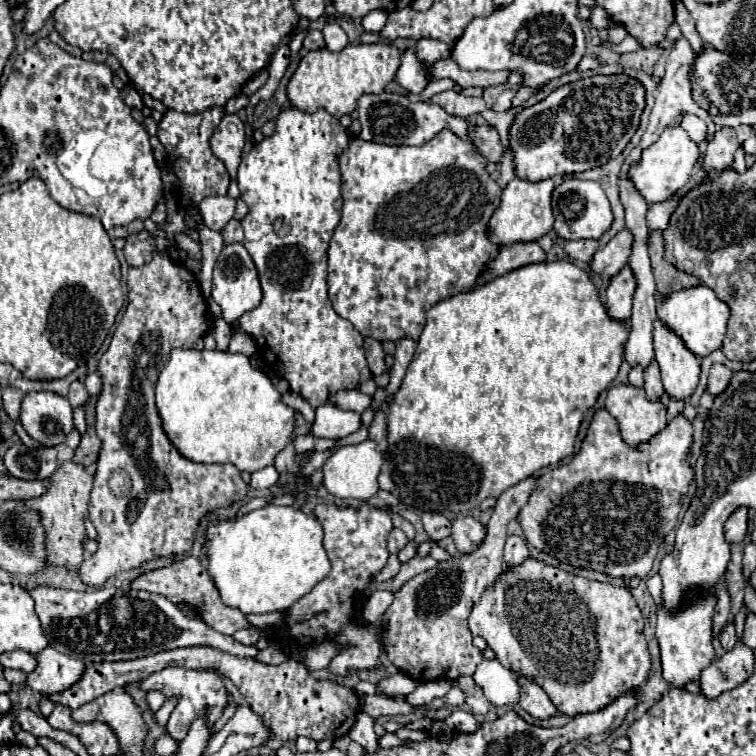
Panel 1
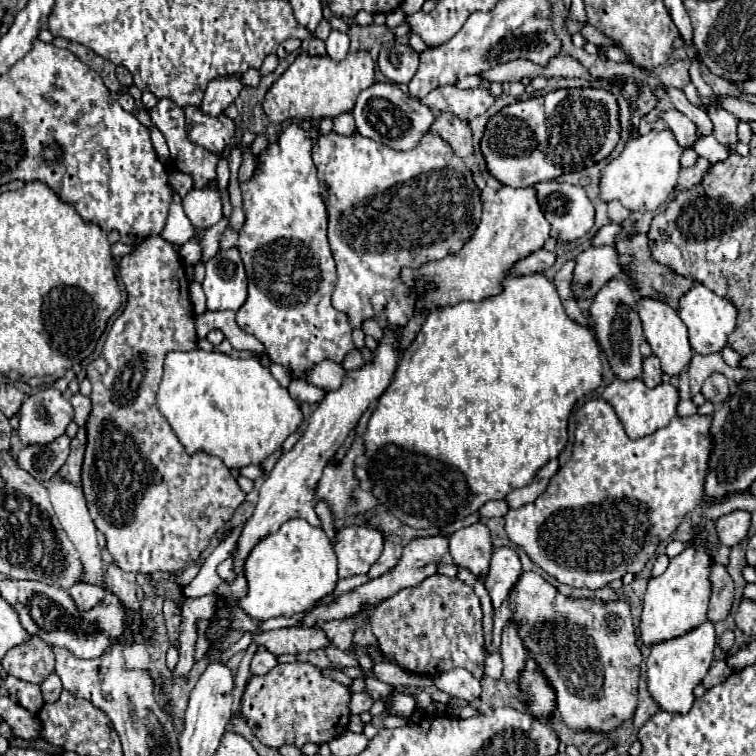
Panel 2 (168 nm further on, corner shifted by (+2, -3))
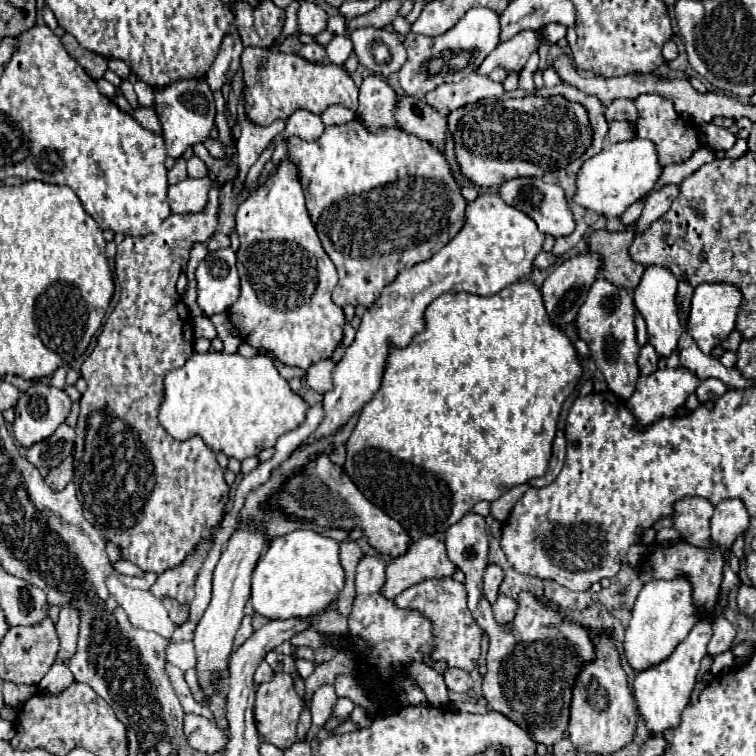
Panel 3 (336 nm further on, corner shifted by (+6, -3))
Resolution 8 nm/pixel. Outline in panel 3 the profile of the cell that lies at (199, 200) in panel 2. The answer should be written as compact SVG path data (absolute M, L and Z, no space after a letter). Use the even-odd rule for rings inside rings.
M214 177L204 179L184 179L168 189L168 203L172 213L202 213L208 205L208 189L214 183Z

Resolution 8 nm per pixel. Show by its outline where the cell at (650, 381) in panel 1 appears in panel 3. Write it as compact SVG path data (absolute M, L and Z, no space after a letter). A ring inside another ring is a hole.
M648 343L640 349L640 355L638 355L638 367L640 367L640 375L652 375L656 369L658 369L658 355L654 351L654 347Z

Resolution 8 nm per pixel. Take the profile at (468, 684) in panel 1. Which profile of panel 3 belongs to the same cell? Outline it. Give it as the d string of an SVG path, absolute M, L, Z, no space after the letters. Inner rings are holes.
M446 669L444 681L446 681L446 687L456 693L466 693L472 689L472 677L462 669Z

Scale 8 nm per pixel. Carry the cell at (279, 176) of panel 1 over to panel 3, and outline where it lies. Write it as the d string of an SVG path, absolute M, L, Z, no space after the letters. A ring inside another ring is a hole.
M284 157L268 175L268 179L258 189L254 189L244 203L240 203L236 211L236 231L240 239L236 257L242 293L238 301L228 309L228 317L238 329L240 339L256 349L266 349L274 353L282 363L292 367L306 369L314 361L330 359L344 337L346 325L342 309L336 307L330 299L338 283L338 275L334 263L322 249L316 227L306 209L300 169L290 157Z

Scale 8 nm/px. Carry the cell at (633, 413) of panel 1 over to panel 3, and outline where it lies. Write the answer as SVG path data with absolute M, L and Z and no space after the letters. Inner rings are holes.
M680 367L680 369L658 369L654 375L640 377L636 383L634 395L626 401L626 407L636 417L636 429L644 429L662 417L674 417L676 409L682 407L684 401L688 399L688 395L696 391L698 383L700 383L698 377L692 375L684 367Z

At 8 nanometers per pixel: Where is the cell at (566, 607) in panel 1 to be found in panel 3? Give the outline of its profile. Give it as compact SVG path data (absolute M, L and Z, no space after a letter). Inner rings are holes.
M600 633L600 635L592 635L592 645L596 657L594 661L582 665L572 687L568 735L576 749L582 749L586 753L608 755L632 741L638 723L638 713L634 705L634 695L628 689L626 673L620 665L616 639L610 633Z

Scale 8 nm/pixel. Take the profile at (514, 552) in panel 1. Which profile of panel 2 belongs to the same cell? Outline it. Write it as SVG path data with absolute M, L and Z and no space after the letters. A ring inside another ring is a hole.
M500 547L494 551L492 561L490 561L490 573L484 581L494 609L498 609L502 605L502 601L508 597L508 593L514 587L514 583L518 581L520 573L522 573L522 565L520 565L520 559L514 549Z

